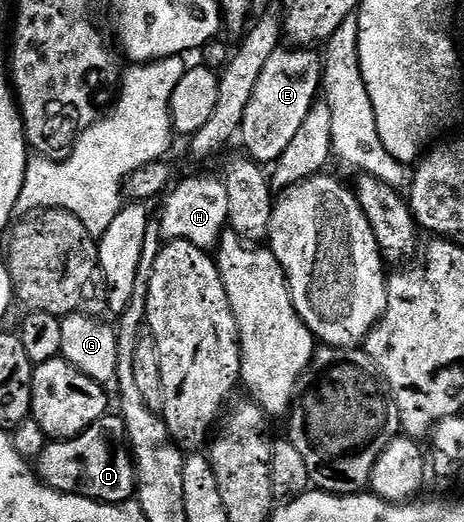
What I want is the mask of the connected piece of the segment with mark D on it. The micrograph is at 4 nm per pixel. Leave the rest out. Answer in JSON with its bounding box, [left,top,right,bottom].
[35,415,137,505]

